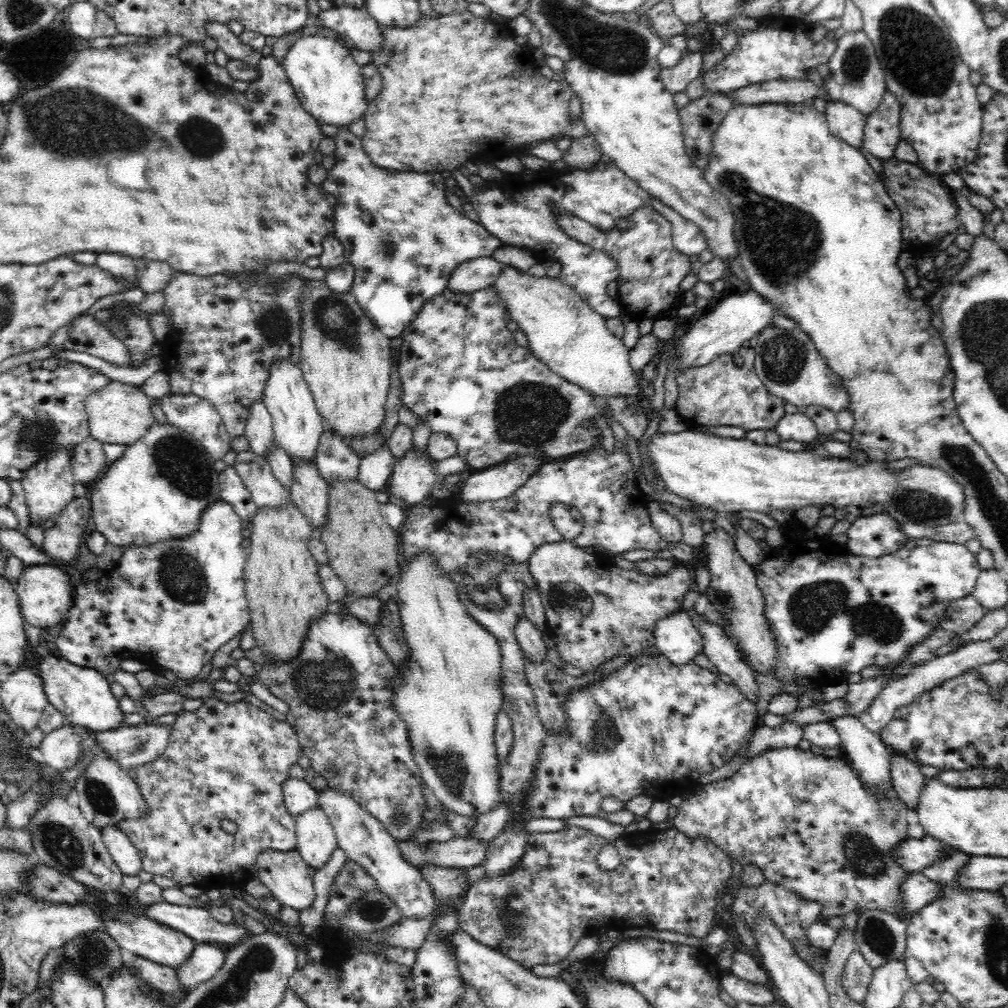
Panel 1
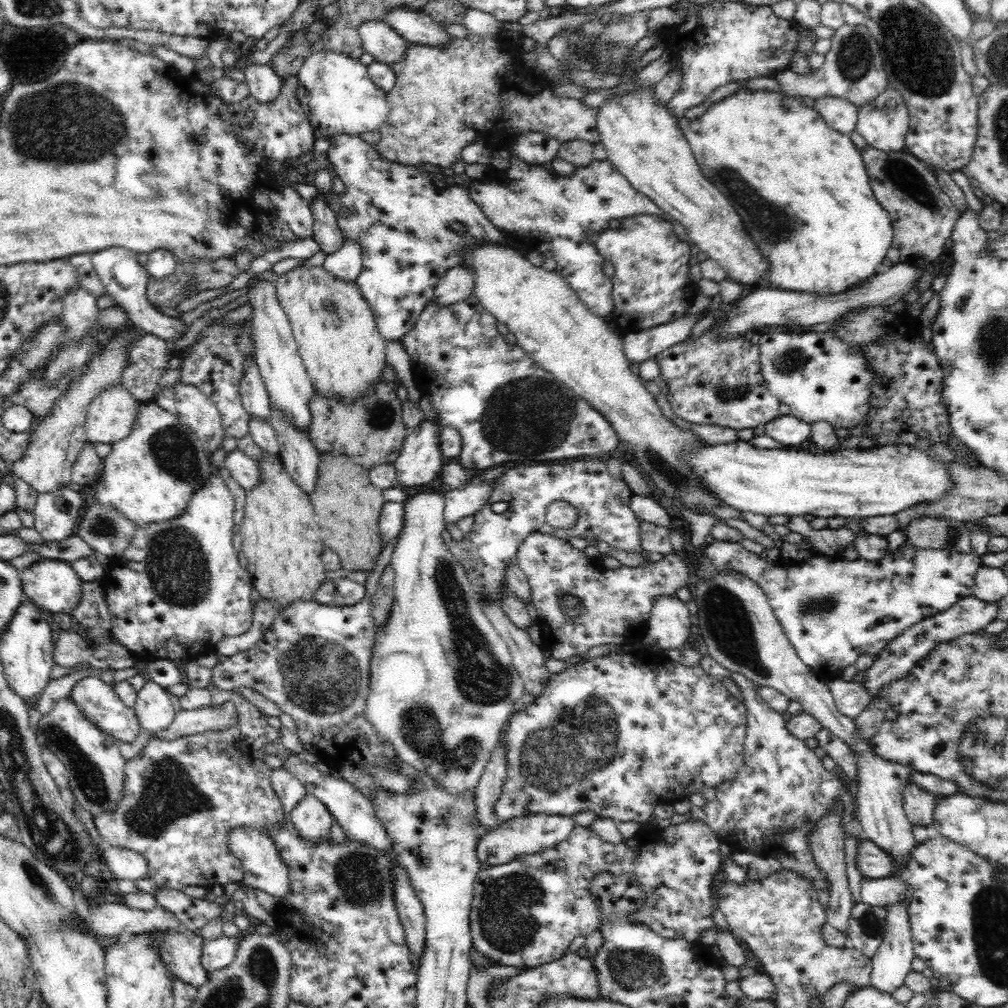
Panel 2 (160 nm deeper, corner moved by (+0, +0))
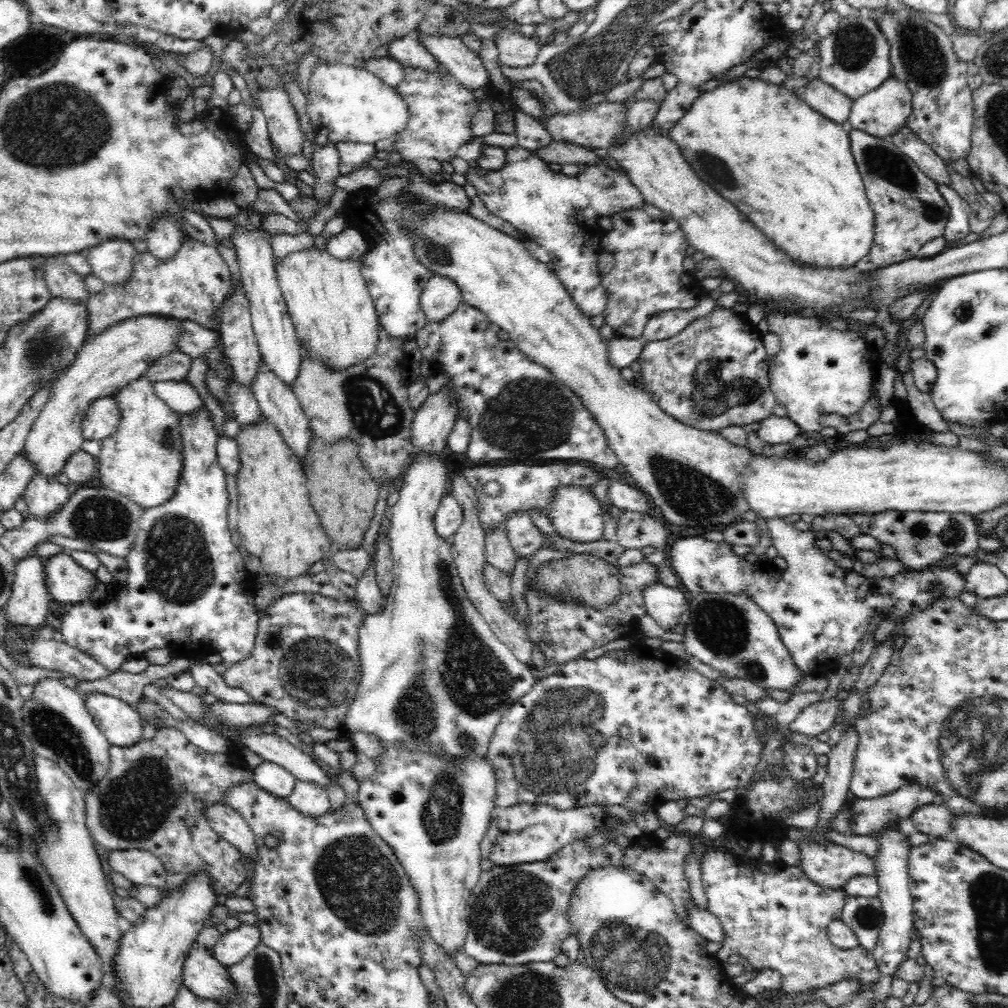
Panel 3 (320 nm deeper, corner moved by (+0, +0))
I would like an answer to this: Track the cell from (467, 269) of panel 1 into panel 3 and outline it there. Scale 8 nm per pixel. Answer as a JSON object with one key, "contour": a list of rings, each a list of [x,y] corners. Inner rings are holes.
{"contour":[[[433,274],[426,282],[419,302],[421,312],[425,315],[427,324],[430,324],[430,322],[442,322],[448,316],[452,316],[463,299],[456,283],[446,276]]]}

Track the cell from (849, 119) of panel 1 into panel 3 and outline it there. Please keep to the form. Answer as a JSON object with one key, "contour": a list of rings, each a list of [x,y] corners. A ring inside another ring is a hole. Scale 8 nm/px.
{"contour":[[[820,77],[808,82],[805,89],[802,99],[816,112],[823,114],[836,124],[842,124],[848,119],[853,99],[848,98],[828,83],[824,83]]]}

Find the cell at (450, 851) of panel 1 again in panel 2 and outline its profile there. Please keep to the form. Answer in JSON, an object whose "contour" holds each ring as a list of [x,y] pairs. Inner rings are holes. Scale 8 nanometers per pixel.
{"contour":[[[544,813],[502,821],[500,827],[492,834],[486,834],[480,838],[477,846],[477,857],[480,862],[488,862],[489,866],[498,866],[558,846],[560,842],[569,839],[572,830],[578,826],[573,818],[574,815],[548,815]]]}

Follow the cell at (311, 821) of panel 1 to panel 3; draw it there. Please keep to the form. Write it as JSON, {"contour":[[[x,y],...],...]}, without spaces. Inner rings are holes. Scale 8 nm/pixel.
{"contour":[[[296,780],[292,793],[287,797],[290,805],[301,814],[315,818],[316,814],[324,814],[330,808],[329,798],[324,787],[316,782]]]}

